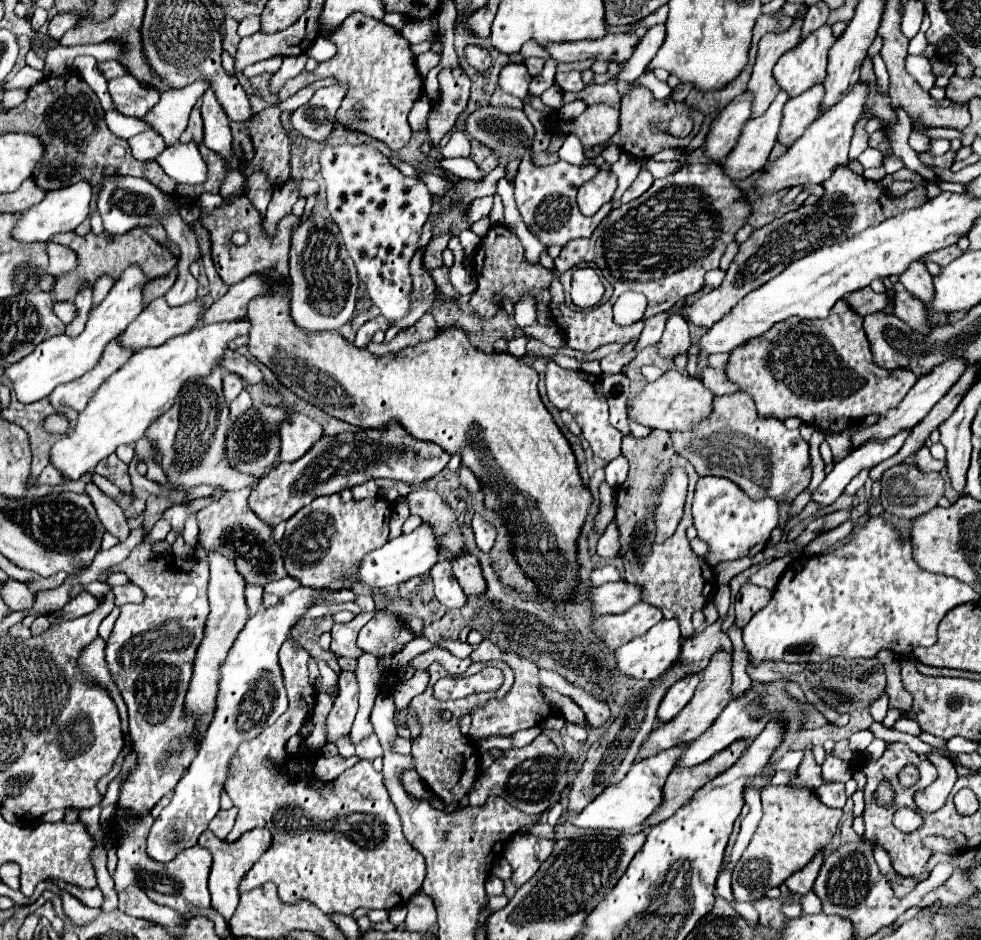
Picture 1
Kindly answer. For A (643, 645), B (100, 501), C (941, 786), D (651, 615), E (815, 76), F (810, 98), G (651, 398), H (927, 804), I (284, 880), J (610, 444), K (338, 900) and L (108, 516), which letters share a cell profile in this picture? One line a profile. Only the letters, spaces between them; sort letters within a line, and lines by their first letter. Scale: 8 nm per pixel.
A
B L
C H
D
E
F
G
I K
J

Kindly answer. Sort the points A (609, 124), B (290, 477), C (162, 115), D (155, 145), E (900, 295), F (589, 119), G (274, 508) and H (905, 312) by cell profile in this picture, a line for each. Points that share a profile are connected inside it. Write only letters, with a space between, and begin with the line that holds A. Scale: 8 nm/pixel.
A F
B G
C
D
E H

